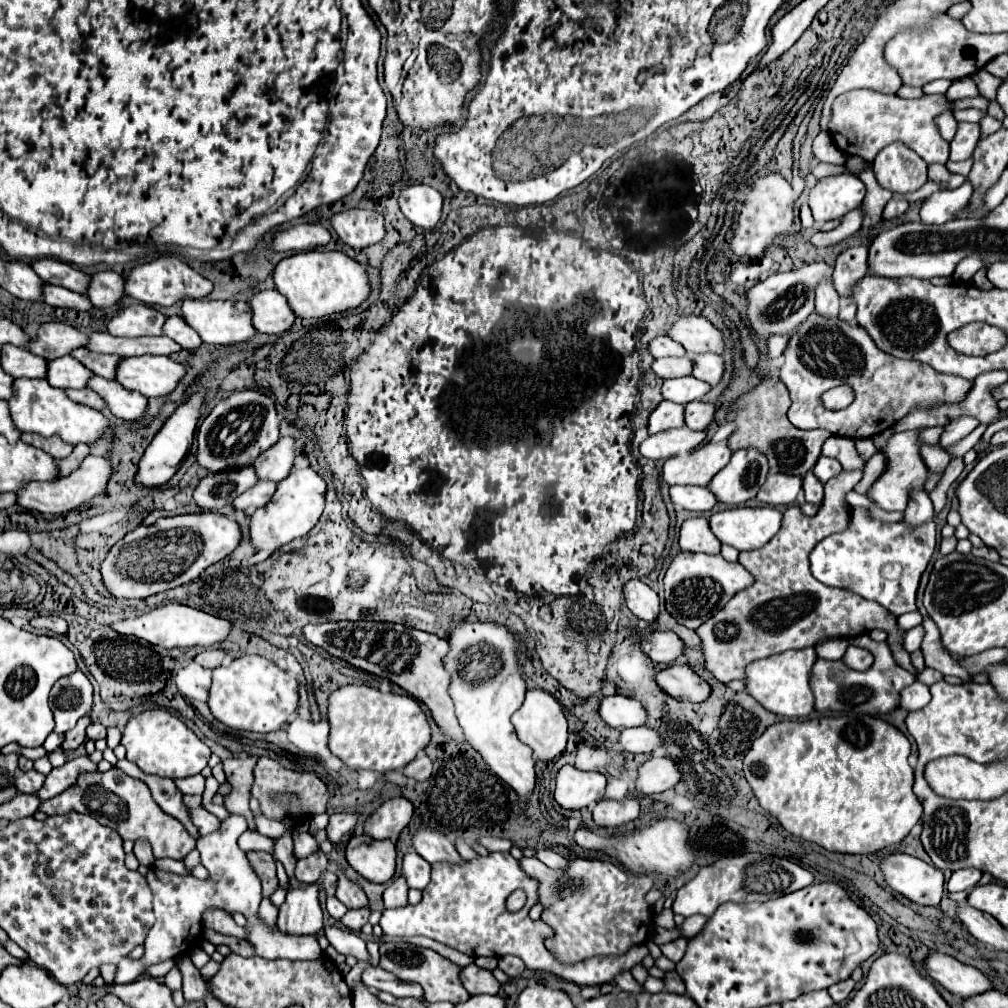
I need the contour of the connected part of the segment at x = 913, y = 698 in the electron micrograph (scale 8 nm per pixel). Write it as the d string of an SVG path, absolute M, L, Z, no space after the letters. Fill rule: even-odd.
M919 680L913 682L911 686L907 686L905 690L901 690L901 698L899 698L899 708L911 712L911 710L921 710L923 706L927 706L931 700L929 694L929 686L921 684Z

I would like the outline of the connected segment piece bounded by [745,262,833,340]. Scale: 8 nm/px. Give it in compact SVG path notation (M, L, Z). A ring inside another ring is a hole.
M823 262L809 264L803 268L795 268L791 272L773 274L765 282L753 286L747 292L747 316L745 316L747 328L755 332L761 340L767 340L775 334L789 336L813 312L817 280L821 280L821 276L831 276L831 270L833 268Z

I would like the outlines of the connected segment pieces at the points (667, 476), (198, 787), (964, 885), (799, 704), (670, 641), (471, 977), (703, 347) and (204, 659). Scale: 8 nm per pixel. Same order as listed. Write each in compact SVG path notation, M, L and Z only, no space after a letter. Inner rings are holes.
M727 442L703 444L701 448L673 456L665 460L661 468L661 480L669 486L673 484L691 484L691 486L707 486L709 480L727 466L731 458L731 450Z
M187 776L187 778L179 778L173 780L177 790L181 790L183 794L203 794L203 776Z
M965 868L965 870L955 870L951 878L947 880L947 890L949 892L961 892L961 890L971 890L977 886L981 878L981 870L975 868Z
M813 648L787 650L769 658L755 660L745 670L745 690L773 714L781 714L785 718L805 718L813 712L813 692L809 688L809 672L813 660L817 660Z
M645 630L641 632L641 650L653 660L663 664L673 664L683 656L683 644L673 632Z
M475 964L461 968L459 980L471 996L473 994L497 994L501 988L501 984L493 978L493 974L489 970L481 970Z
M679 316L667 330L667 336L683 344L687 352L723 354L721 332L703 316Z
M215 648L215 650L203 650L195 656L195 662L201 664L203 668L217 668L223 664L223 658L225 658L225 652L221 648Z

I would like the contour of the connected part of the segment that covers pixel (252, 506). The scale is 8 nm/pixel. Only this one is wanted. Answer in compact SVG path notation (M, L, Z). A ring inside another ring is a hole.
M259 480L255 486L251 486L241 496L237 496L233 500L233 506L243 510L245 514L253 514L257 508L265 506L271 500L275 488L277 488L277 482L273 482L273 480Z

